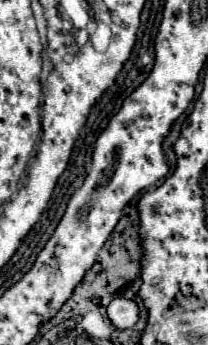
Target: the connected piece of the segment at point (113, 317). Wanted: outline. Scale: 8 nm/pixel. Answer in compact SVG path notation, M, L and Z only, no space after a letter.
M115 298L109 308L107 308L109 320L117 326L117 328L133 328L139 320L139 306L135 300L129 298Z

